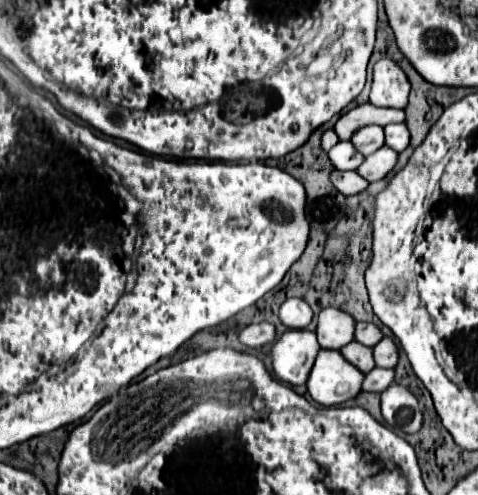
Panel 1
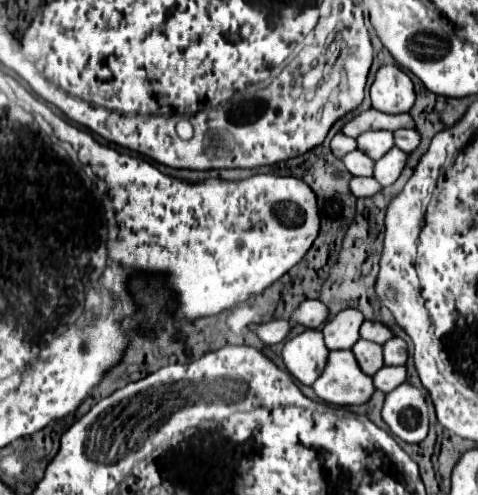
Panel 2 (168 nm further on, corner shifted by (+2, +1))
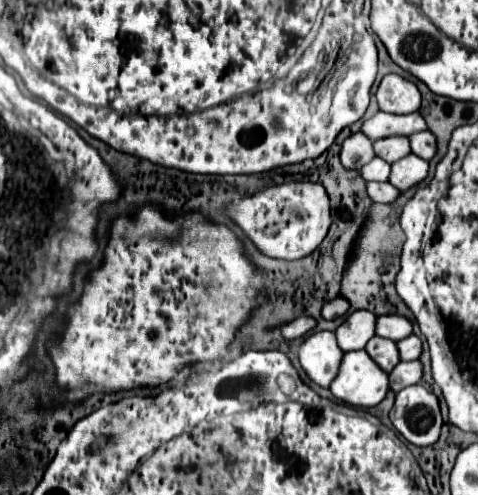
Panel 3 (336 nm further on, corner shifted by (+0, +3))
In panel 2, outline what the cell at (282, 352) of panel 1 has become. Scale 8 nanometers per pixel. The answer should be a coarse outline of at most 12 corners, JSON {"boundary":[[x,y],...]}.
{"boundary":[[318,329],[286,341],[286,369],[312,385],[326,367],[328,347]]}

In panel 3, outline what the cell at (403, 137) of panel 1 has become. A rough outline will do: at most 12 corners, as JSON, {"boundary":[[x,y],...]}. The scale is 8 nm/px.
{"boundary":[[430,131],[412,133],[412,153],[430,161],[436,137]]}

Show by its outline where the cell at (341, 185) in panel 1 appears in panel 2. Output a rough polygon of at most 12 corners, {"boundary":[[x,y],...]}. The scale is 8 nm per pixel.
{"boundary":[[374,177],[356,179],[350,187],[356,197],[372,197],[382,191]]}

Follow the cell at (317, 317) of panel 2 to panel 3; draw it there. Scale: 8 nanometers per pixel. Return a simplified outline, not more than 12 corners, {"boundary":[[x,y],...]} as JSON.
{"boundary":[[344,297],[324,303],[320,315],[324,319],[344,315],[350,307]]}

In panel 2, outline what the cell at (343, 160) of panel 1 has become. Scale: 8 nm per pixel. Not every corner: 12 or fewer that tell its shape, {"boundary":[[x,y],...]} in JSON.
{"boundary":[[358,149],[342,161],[354,177],[372,177],[374,161]]}

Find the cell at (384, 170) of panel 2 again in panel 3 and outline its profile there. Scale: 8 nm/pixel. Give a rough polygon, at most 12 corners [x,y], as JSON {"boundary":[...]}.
{"boundary":[[414,153],[392,163],[390,183],[406,191],[428,175]]}

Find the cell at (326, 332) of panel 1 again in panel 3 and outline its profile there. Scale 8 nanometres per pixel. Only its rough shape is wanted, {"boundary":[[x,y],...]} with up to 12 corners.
{"boundary":[[354,311],[338,329],[342,351],[364,349],[376,315]]}

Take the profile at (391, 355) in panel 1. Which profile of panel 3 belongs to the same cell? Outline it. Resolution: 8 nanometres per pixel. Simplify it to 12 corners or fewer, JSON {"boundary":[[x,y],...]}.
{"boundary":[[416,335],[400,339],[396,345],[400,361],[414,361],[422,353]]}

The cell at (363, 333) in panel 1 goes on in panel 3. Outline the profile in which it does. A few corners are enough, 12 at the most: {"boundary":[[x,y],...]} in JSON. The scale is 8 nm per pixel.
{"boundary":[[402,315],[376,319],[376,335],[400,341],[412,333]]}

